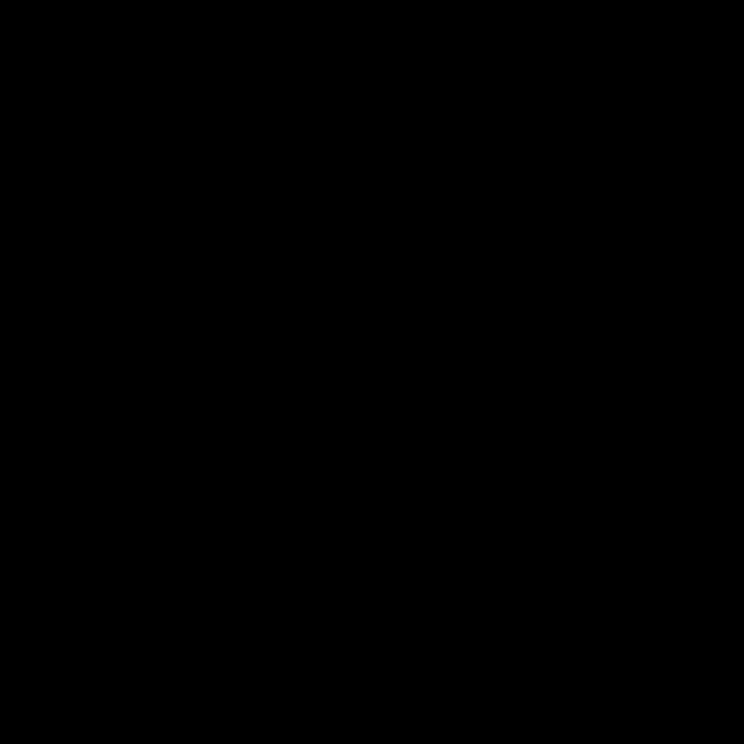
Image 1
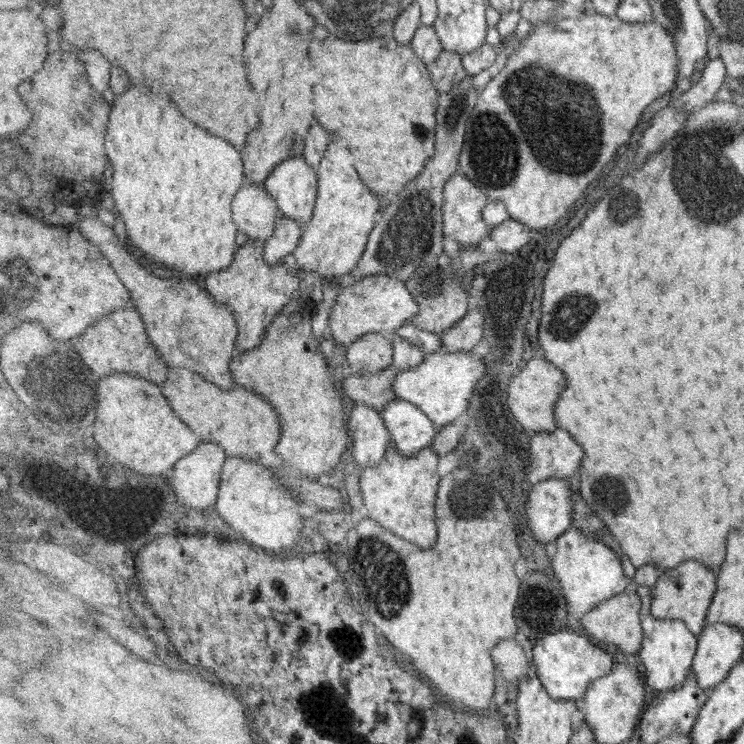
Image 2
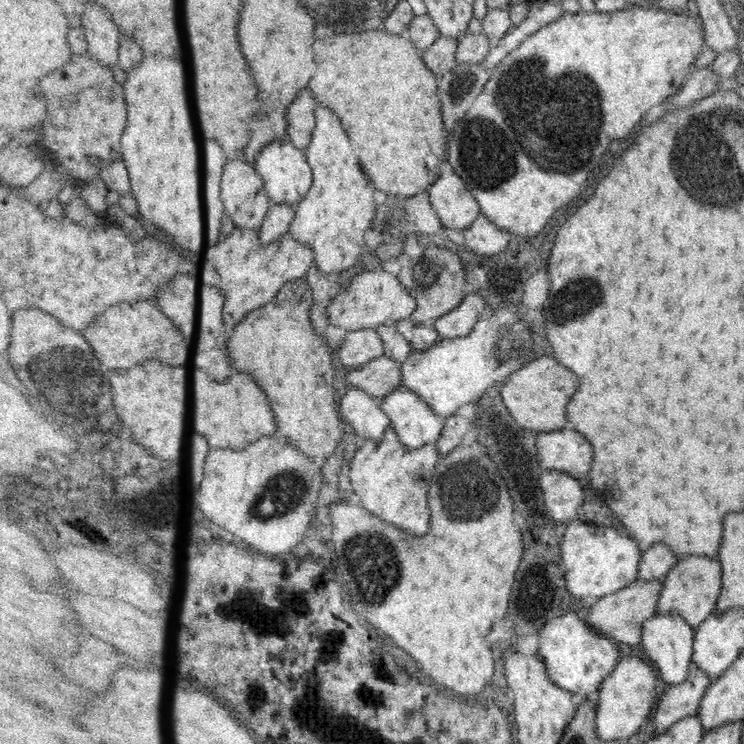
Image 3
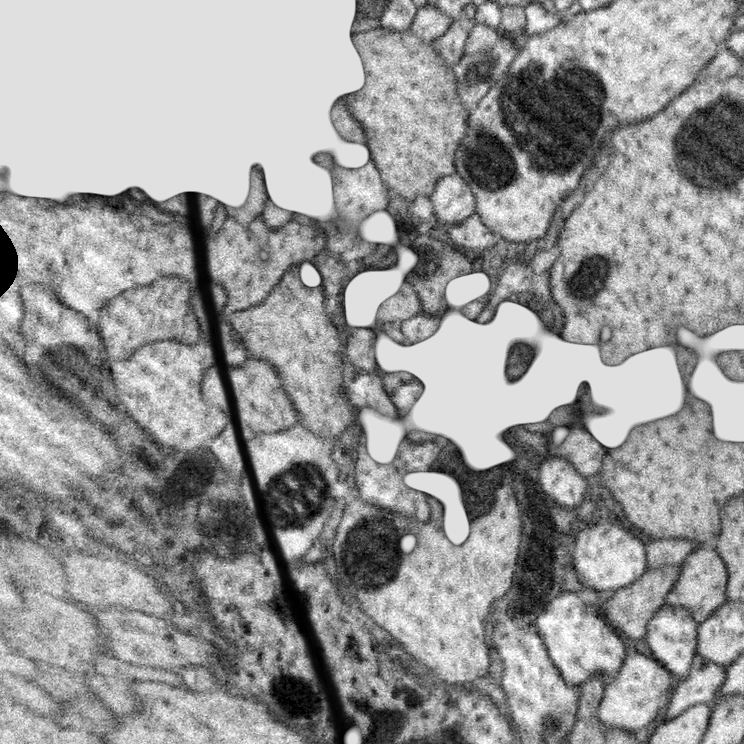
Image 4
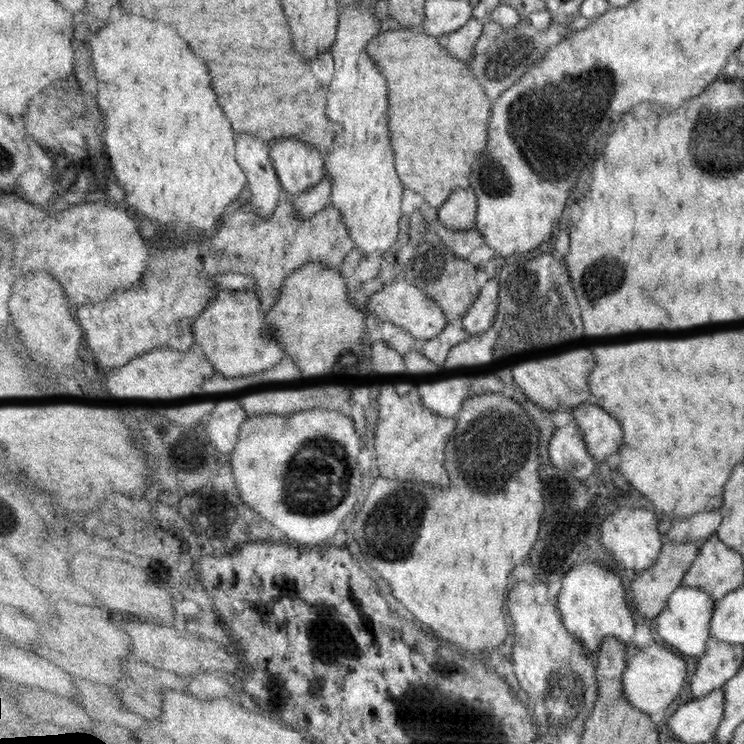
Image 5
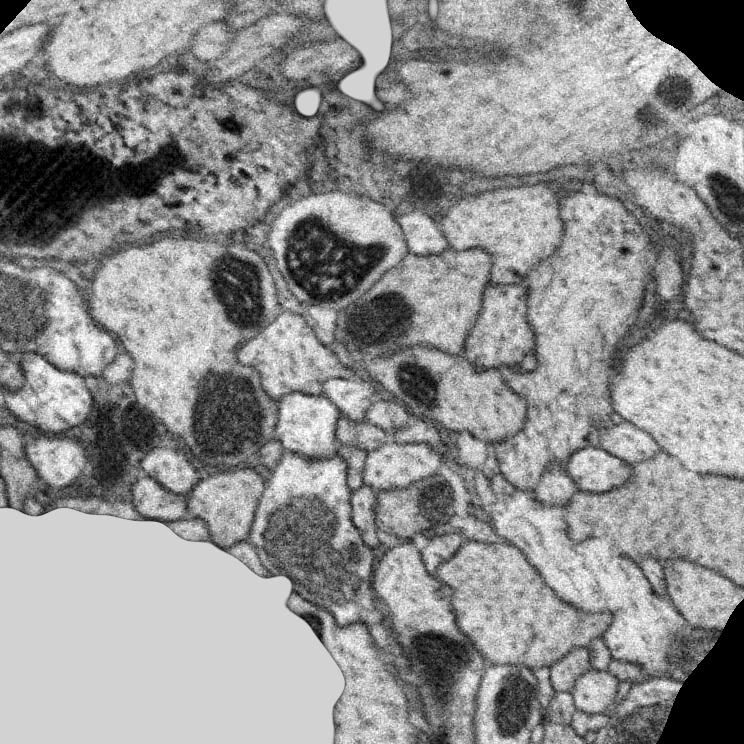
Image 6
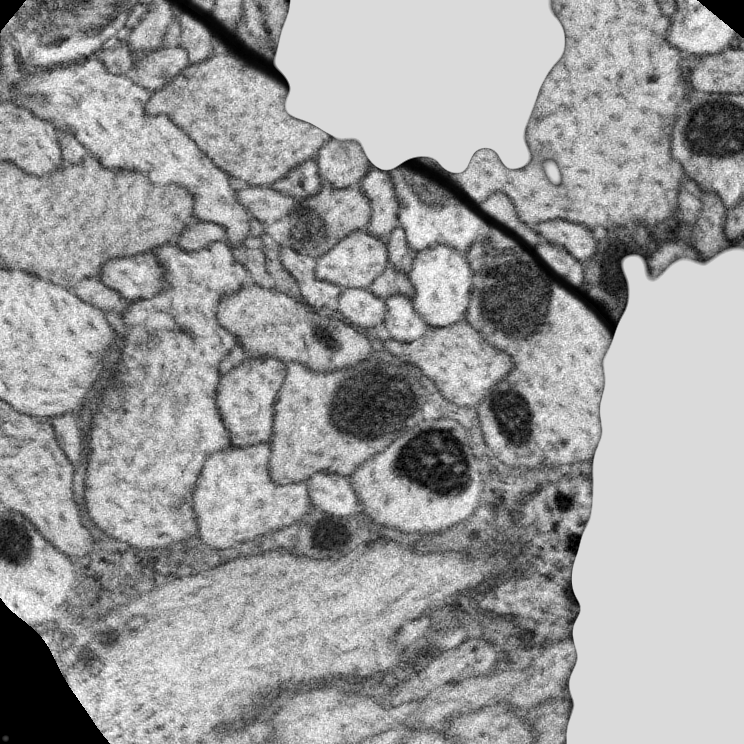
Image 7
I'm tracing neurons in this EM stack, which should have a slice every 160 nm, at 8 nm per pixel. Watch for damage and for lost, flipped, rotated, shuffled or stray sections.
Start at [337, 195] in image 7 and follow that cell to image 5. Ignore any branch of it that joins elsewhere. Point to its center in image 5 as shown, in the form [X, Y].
[458, 290]

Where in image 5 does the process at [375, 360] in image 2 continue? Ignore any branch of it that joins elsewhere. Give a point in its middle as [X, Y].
[389, 364]

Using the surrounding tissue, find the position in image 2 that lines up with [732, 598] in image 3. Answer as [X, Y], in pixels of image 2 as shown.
[734, 598]

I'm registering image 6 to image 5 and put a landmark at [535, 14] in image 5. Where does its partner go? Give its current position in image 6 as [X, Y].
[530, 737]

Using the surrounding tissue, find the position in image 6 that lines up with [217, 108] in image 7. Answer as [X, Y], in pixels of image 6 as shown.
[527, 628]

